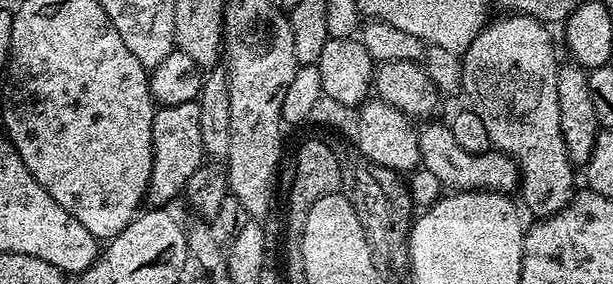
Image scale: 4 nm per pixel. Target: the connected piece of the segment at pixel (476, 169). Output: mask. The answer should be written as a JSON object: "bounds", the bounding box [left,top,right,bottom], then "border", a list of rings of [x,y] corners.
{"bounds":[417,124,518,195],"border":[[[448,124],[433,125],[430,129],[421,129],[417,137],[421,152],[421,165],[432,175],[435,175],[435,178],[441,181],[442,186],[453,191],[484,191],[506,195],[512,194],[512,189],[514,192],[518,188],[517,162],[509,154],[500,151],[472,153],[458,143]]]}

